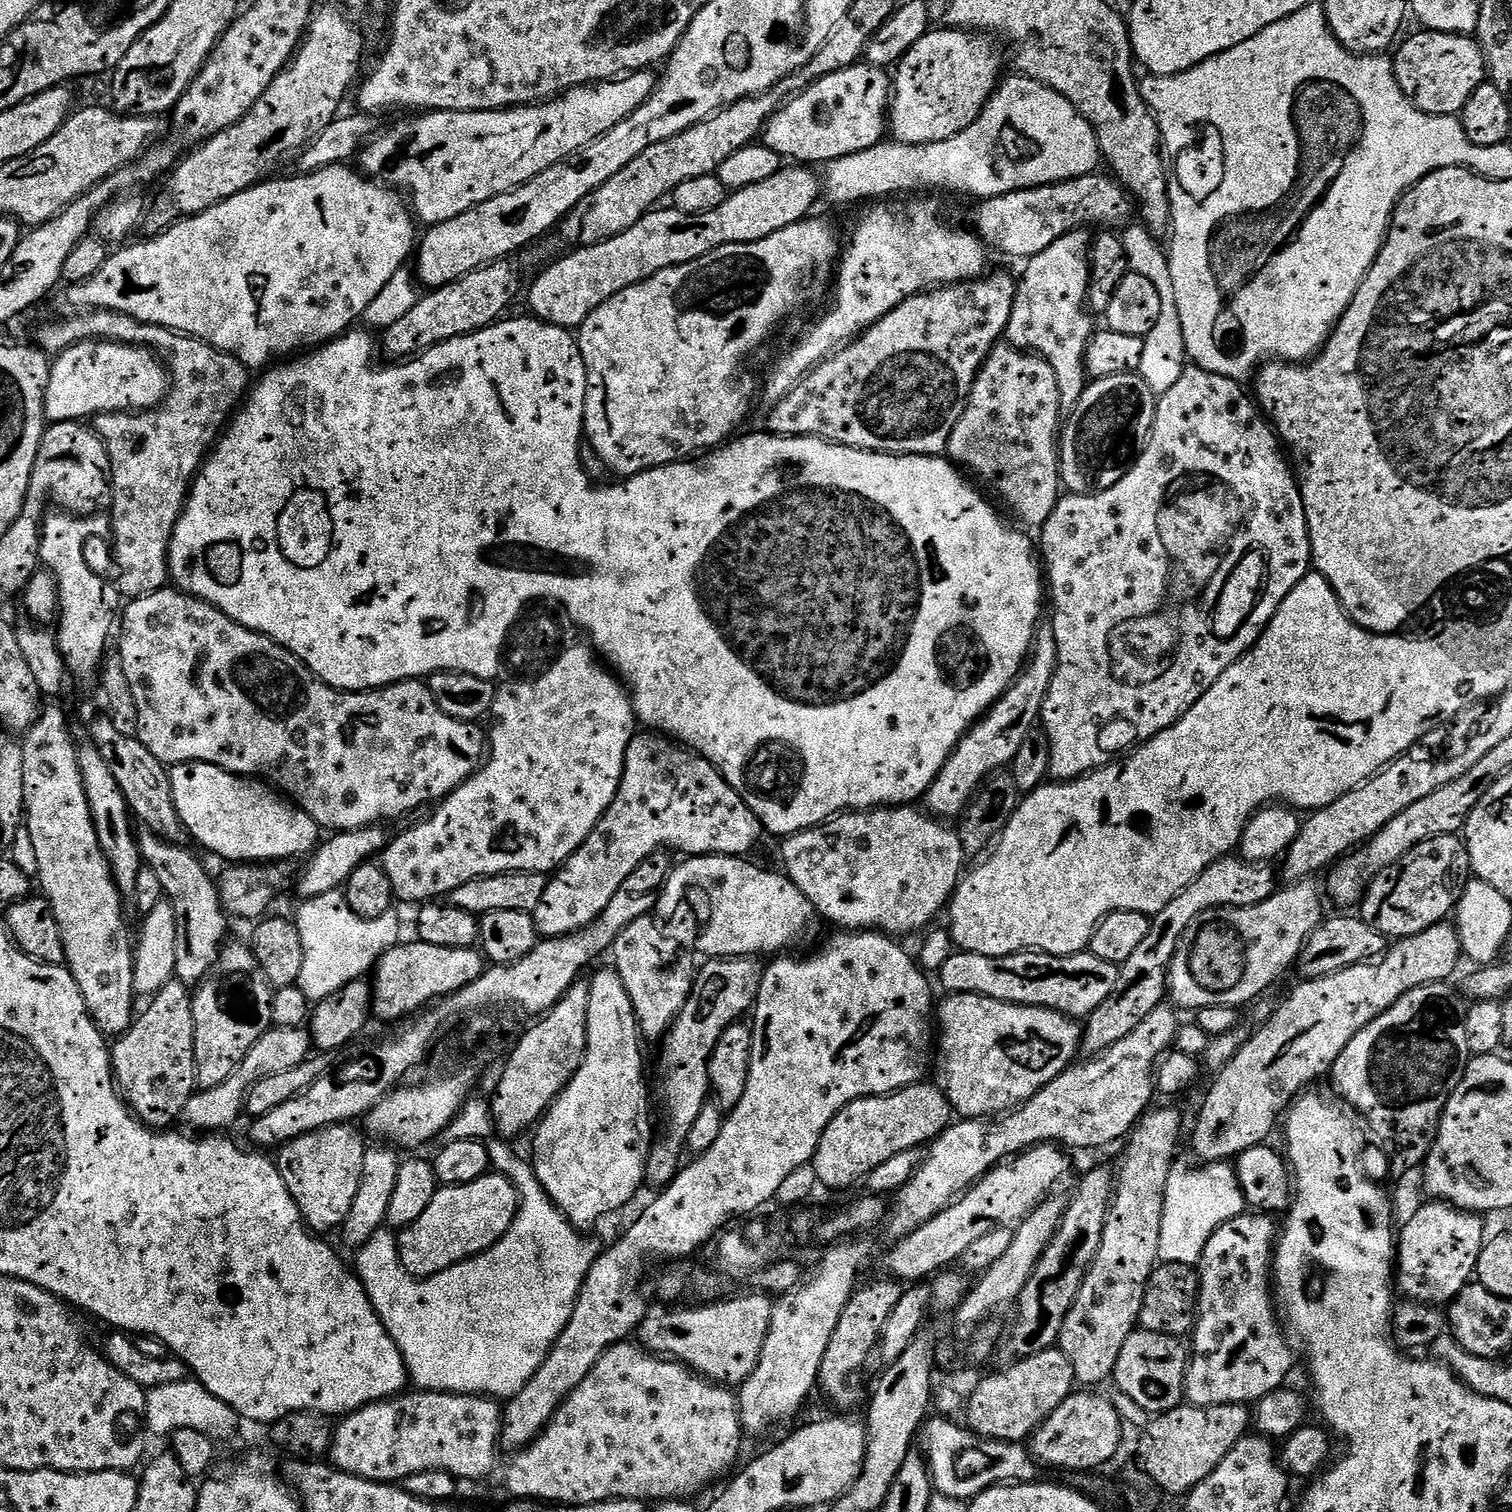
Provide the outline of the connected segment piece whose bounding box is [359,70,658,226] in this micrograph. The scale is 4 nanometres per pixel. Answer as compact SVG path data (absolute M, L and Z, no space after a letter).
M652 70L630 72L614 80L573 88L571 92L543 104L525 104L519 108L481 112L428 110L423 114L413 115L416 116L413 120L404 120L401 124L394 125L389 132L381 131L367 145L369 148L364 153L359 153L359 167L372 178L384 175L383 179L393 189L407 194L410 197L411 211L421 225L424 223L424 226L433 226L450 222L495 196L502 196L529 184L547 168L567 161L568 157L580 148L585 148L591 140L597 140L611 128L618 126L618 122L630 118L630 114L634 114L634 110L638 110L638 106L642 106L652 96L658 83L657 73L654 73Z

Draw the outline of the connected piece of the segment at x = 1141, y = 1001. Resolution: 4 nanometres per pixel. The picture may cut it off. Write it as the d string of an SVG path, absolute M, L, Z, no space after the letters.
M1229 854L1206 866L1198 878L1191 880L1162 911L1151 917L1146 938L1142 938L1138 950L1134 950L1134 954L1119 965L1120 987L1087 1017L1082 1028L1083 1051L1085 1048L1088 1052L1099 1054L1105 1048L1114 1046L1114 1042L1133 1032L1142 1018L1150 1014L1150 1010L1161 1007L1166 1000L1168 968L1186 926L1190 926L1198 914L1209 912L1212 908L1245 908L1270 898L1277 891L1278 883L1268 868L1271 867L1267 863L1252 864Z

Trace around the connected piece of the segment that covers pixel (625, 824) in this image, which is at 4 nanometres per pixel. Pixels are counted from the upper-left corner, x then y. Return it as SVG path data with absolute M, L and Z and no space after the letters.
M644 730L633 736L626 750L622 782L614 802L602 814L602 818L590 830L586 842L570 854L570 858L556 869L549 879L546 890L532 911L531 918L541 937L572 936L578 930L590 926L610 906L610 898L618 894L618 886L638 870L638 866L649 856L657 855L661 849L672 847L688 856L739 856L747 857L748 851L762 837L760 820L750 810L747 799L731 788L726 778L698 752L681 746L675 739L652 730Z

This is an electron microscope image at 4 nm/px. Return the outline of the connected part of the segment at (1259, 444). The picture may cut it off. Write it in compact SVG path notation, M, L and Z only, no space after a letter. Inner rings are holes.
M1195 366L1185 367L1182 378L1178 378L1170 390L1159 393L1152 430L1123 478L1101 492L1061 495L1050 518L1039 529L1038 544L1046 565L1050 608L1052 604L1052 640L1056 643L1056 669L1052 672L1048 692L1043 693L1044 707L1039 715L1042 724L1044 720L1044 732L1048 735L1048 776L1053 781L1067 782L1087 776L1089 772L1095 772L1109 763L1110 757L1127 753L1137 742L1146 741L1175 724L1185 712L1192 709L1205 688L1209 688L1234 661L1254 647L1286 594L1290 594L1290 590L1294 590L1294 586L1298 586L1298 582L1310 571L1312 547L1297 477L1282 451L1273 425L1262 415L1253 397L1249 393L1247 396L1240 388L1243 387L1229 376L1219 376ZM1226 536L1244 536L1242 542L1246 546L1232 546L1228 560L1222 558L1218 566L1216 558L1206 558L1204 554L1210 548L1214 550Z

